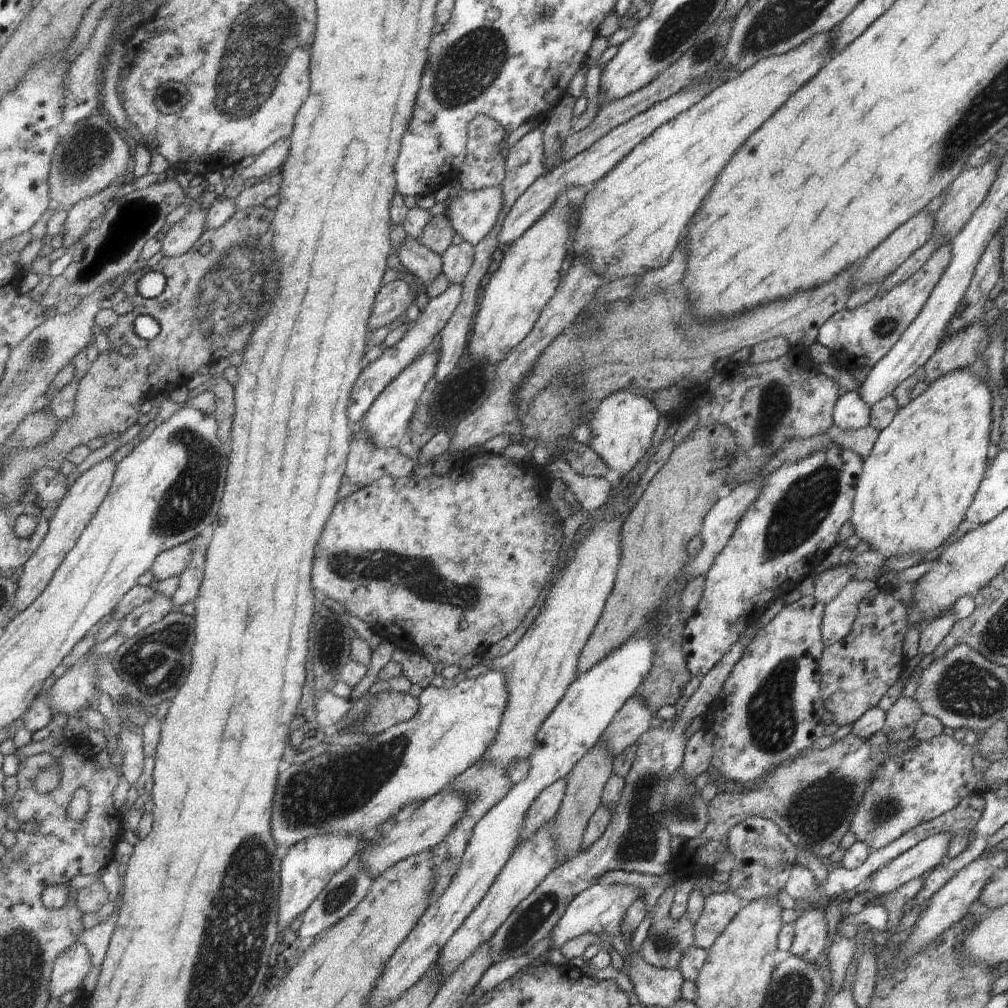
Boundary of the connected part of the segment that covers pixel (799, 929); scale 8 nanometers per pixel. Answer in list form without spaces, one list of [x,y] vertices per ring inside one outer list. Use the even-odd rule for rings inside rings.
[[[811,905],[802,912],[795,923],[795,937],[790,954],[799,956],[806,962],[814,962],[828,945],[828,925],[826,908]]]

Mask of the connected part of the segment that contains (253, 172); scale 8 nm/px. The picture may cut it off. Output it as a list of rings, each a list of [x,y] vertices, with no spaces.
[[[285,138],[274,143],[274,146],[271,146],[265,153],[262,153],[254,164],[248,168],[238,169],[235,178],[242,178],[244,180],[261,178],[264,180],[266,177],[282,171],[290,156],[292,146],[292,138]]]

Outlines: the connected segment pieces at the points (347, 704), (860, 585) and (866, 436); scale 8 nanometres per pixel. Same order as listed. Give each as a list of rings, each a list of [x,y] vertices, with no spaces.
[[[334,693],[325,694],[316,701],[316,720],[326,731],[331,733],[336,729],[340,720],[355,709],[355,705],[356,702],[349,698],[336,696]]]
[[[850,579],[846,586],[825,605],[821,620],[821,635],[824,646],[836,644],[850,634],[854,621],[858,618],[858,605],[862,599],[876,588],[877,581],[857,581]]]
[[[834,423],[827,430],[827,434],[831,437],[834,443],[837,443],[845,449],[850,449],[865,461],[868,458],[872,447],[875,445],[879,431],[870,426],[845,431]]]

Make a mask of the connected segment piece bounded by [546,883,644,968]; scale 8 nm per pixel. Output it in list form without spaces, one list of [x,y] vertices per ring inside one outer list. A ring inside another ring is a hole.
[[[598,883],[592,888],[585,890],[572,902],[564,918],[553,930],[552,948],[550,948],[546,962],[563,968],[563,965],[568,962],[568,960],[561,953],[562,946],[566,946],[567,942],[587,934],[598,935],[608,933],[612,936],[616,936],[616,940],[620,942],[620,938],[624,938],[622,924],[624,924],[630,907],[640,897],[643,897],[643,895],[643,892],[634,885],[607,885],[606,883]]]

